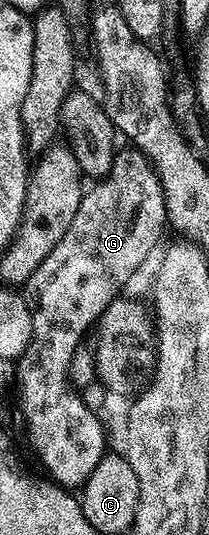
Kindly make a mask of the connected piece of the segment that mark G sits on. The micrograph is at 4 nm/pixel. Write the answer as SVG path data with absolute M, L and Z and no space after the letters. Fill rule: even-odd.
M136 148L118 149L110 172L93 187L85 191L79 204L79 212L71 220L71 228L63 232L63 240L47 252L47 260L35 268L28 285L33 286L37 306L32 307L33 331L27 348L16 359L16 385L21 385L21 410L29 425L29 438L46 466L48 477L66 488L84 487L85 481L95 472L99 460L107 453L105 430L101 418L83 404L80 393L70 383L69 369L75 350L86 341L85 333L96 327L101 314L122 293L121 290L133 278L133 273L149 258L157 246L161 233L167 230L165 216L165 193L161 191L161 180L146 155Z

